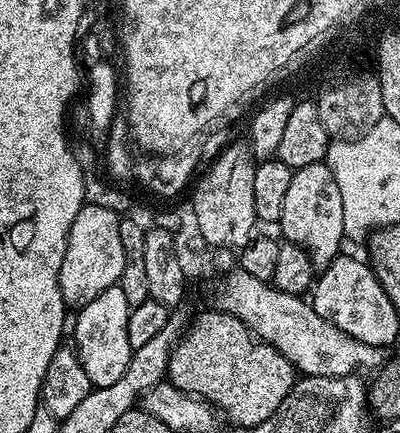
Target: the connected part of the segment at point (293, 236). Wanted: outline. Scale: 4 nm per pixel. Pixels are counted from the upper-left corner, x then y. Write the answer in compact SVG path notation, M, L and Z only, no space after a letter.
M325 161L315 165L303 165L294 170L291 177L291 186L283 196L283 213L279 220L281 227L280 238L287 243L299 245L308 253L309 260L313 262L314 268L324 269L337 258L342 250L341 241L346 238L343 227L342 194L332 177L331 169Z

